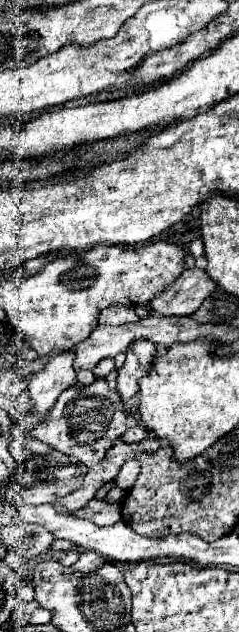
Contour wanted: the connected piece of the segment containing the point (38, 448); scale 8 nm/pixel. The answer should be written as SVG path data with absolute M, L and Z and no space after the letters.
M28 439L24 442L24 448L31 451L35 455L48 454L50 447L36 439Z

